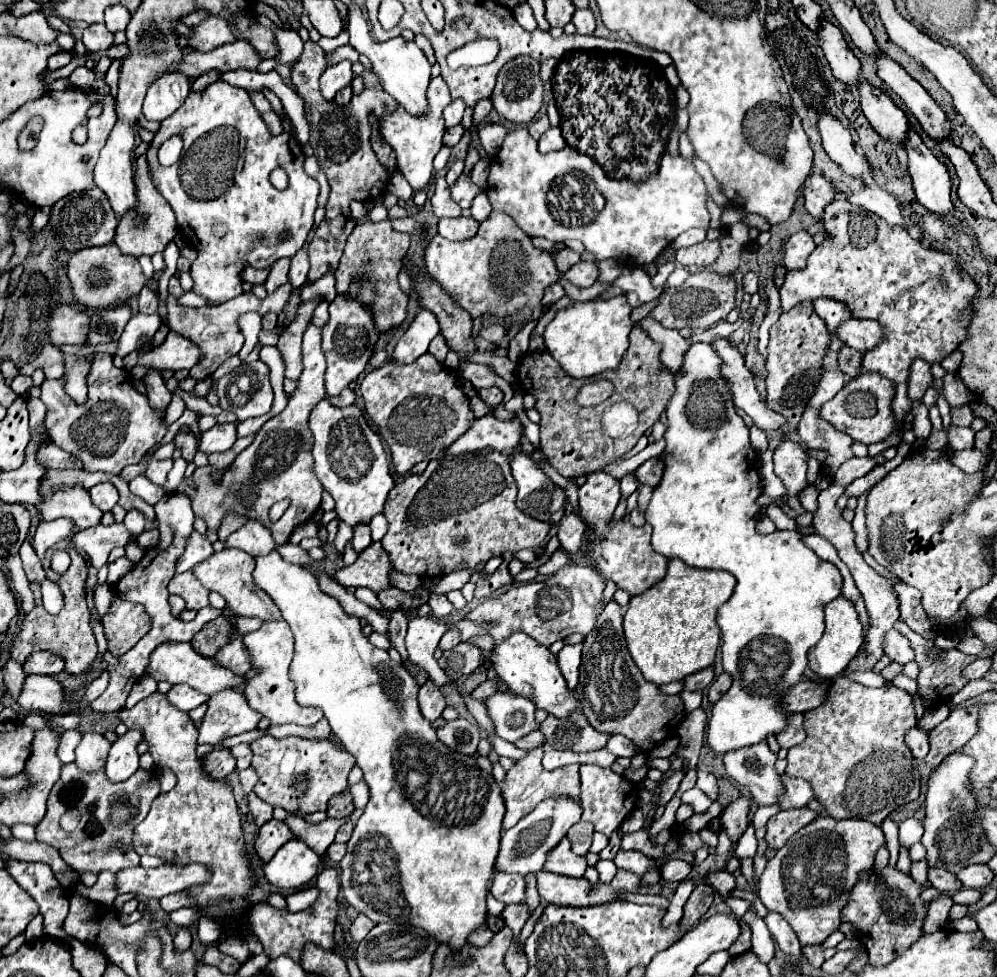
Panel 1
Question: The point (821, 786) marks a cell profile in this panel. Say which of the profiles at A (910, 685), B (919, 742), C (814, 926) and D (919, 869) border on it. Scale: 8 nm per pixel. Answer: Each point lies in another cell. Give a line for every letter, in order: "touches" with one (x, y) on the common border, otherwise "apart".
A: touches (904, 689)
B: touches (908, 746)
C: touches (852, 818)
D: apart

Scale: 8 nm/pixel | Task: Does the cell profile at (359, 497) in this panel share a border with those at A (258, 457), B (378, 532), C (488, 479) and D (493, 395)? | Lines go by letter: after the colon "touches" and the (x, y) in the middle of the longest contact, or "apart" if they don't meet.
A: touches (312, 443)
B: touches (374, 516)
C: touches (387, 497)
D: apart

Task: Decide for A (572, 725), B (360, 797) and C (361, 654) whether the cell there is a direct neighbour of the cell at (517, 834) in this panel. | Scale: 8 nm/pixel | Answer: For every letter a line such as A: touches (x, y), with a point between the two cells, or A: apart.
A: apart
B: apart
C: touches (498, 850)

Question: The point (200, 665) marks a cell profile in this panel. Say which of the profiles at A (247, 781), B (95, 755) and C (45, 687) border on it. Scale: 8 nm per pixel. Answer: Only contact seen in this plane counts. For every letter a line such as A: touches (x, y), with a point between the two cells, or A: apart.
A: apart
B: apart
C: apart

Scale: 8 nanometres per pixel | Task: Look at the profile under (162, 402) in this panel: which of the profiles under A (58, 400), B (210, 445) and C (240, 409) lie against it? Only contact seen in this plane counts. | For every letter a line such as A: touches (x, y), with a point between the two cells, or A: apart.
A: touches (151, 405)
B: apart
C: apart

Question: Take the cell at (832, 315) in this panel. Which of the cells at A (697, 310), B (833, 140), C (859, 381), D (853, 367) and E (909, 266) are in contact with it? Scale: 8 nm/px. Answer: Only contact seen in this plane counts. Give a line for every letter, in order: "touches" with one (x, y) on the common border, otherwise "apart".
A: apart
B: apart
C: apart
D: apart
E: touches (836, 301)

